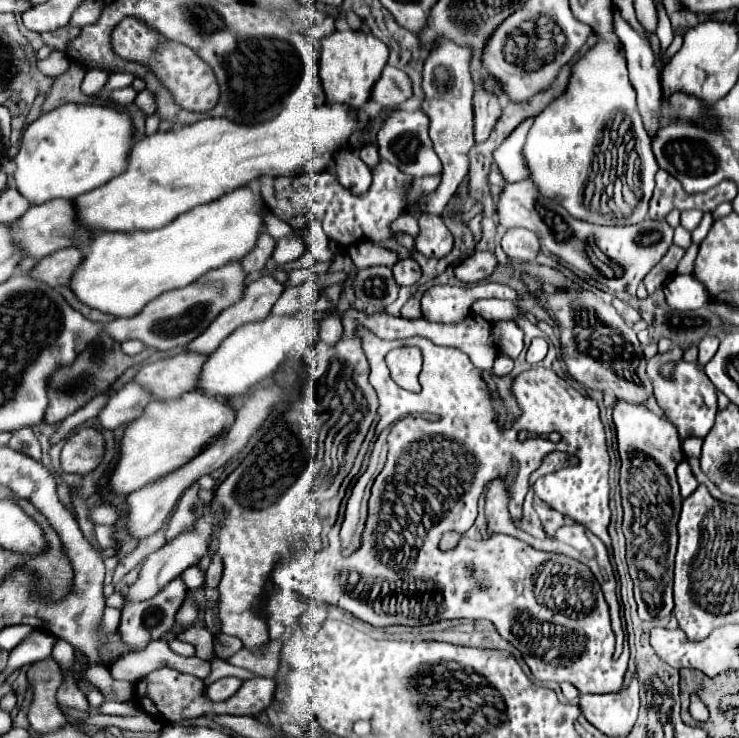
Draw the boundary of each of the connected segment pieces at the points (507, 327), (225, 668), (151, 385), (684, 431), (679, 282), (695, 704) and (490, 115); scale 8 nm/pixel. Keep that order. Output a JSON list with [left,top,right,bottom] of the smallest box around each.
[[492,322,524,360],[204,658,254,686],[136,352,208,400],[646,348,718,438],[664,274,708,310],[690,696,710,722],[472,70,502,144]]

